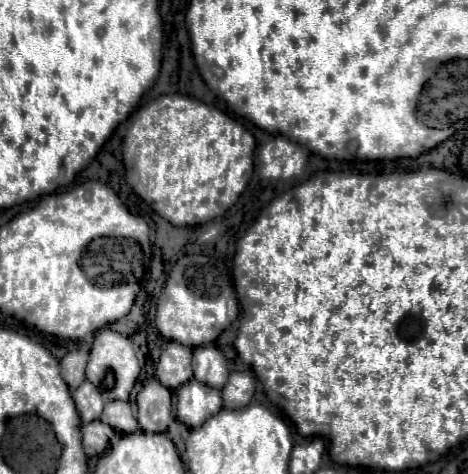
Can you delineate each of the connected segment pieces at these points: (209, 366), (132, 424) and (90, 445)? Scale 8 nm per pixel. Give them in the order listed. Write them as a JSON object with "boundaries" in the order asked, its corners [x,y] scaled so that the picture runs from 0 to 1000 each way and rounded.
{"boundaries":[[[[436,730],[415,738],[415,797],[453,819],[479,819],[487,802],[487,776],[479,747],[462,730]]],[[[244,844],[244,848],[231,848],[222,857],[222,869],[218,869],[218,882],[214,882],[222,895],[239,899],[244,907],[252,911],[265,911],[265,916],[278,916],[278,911],[295,911],[295,890],[282,873],[282,861],[274,848],[261,848],[261,844]]],[[[201,886],[192,895],[175,899],[175,941],[184,949],[188,962],[205,962],[218,958],[231,945],[231,920],[222,911],[222,895],[214,886]]]]}

